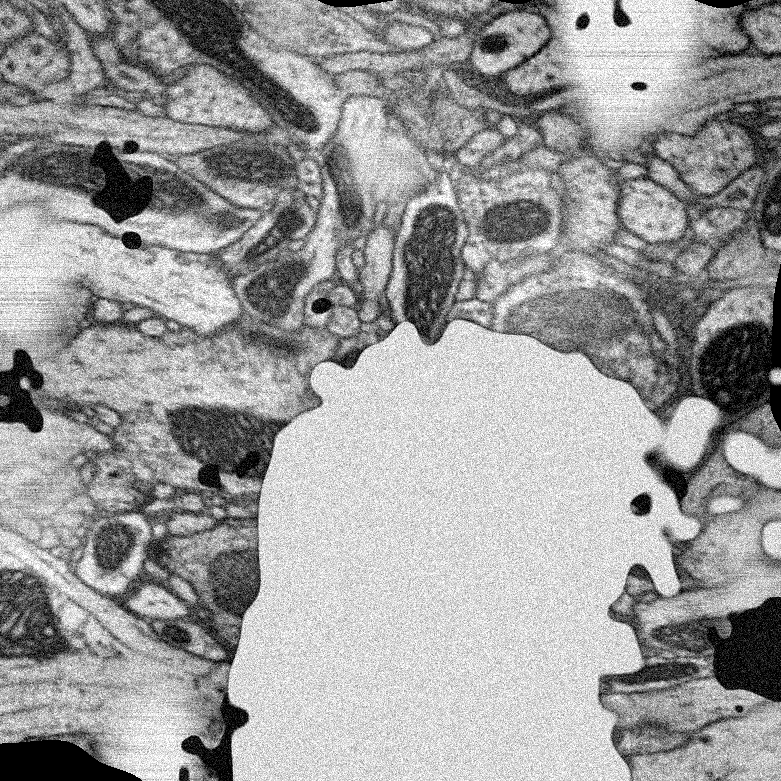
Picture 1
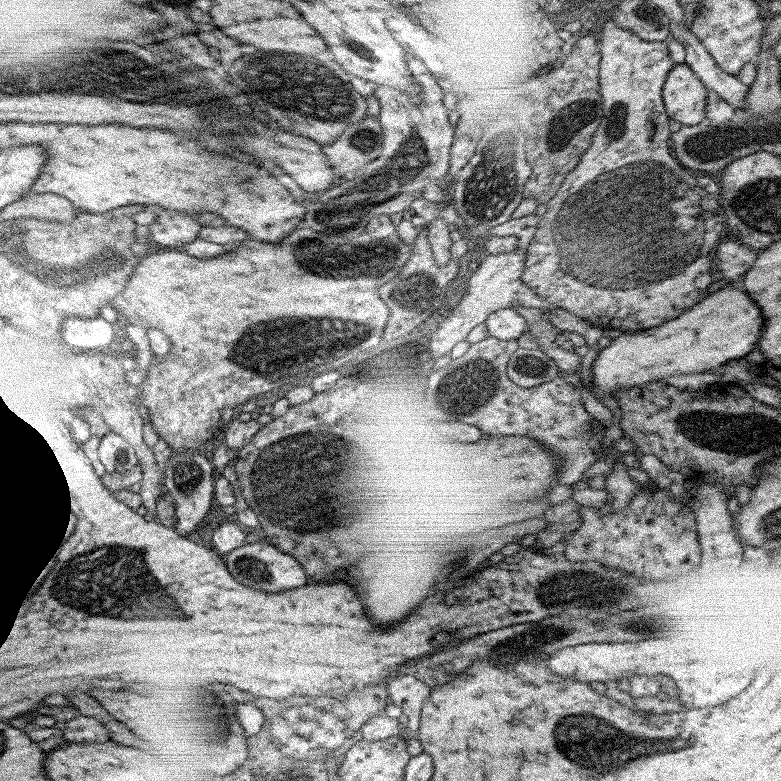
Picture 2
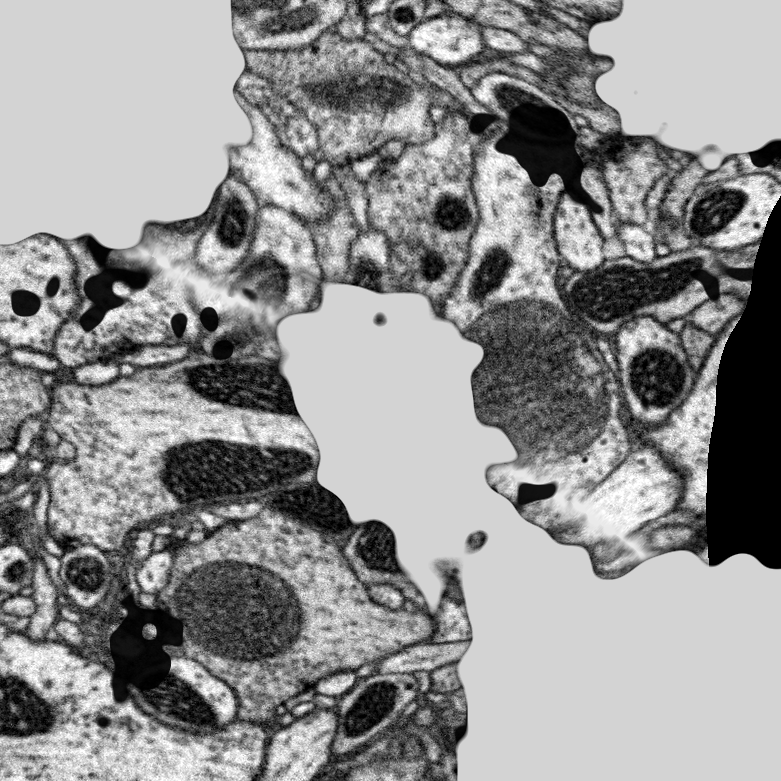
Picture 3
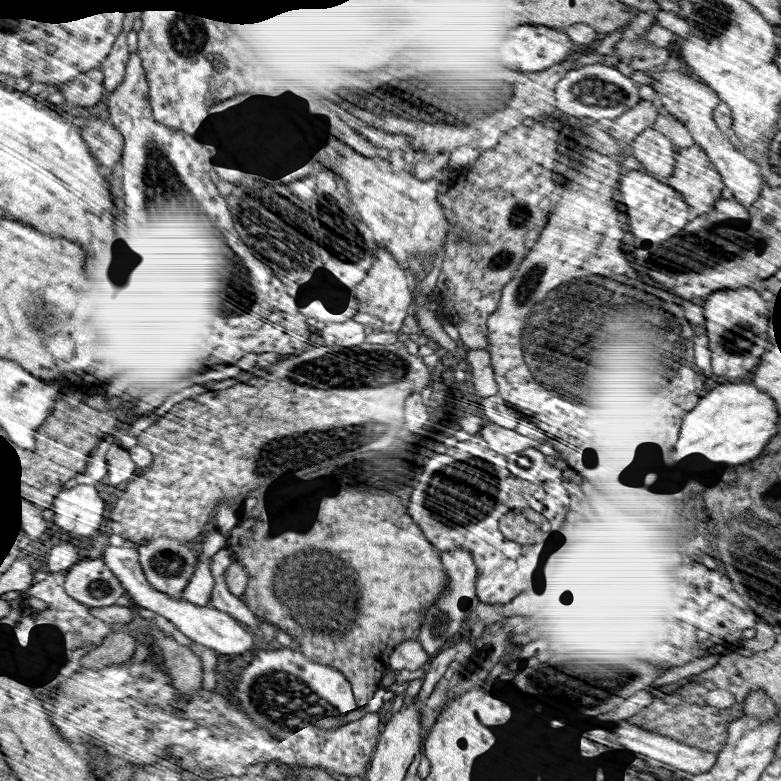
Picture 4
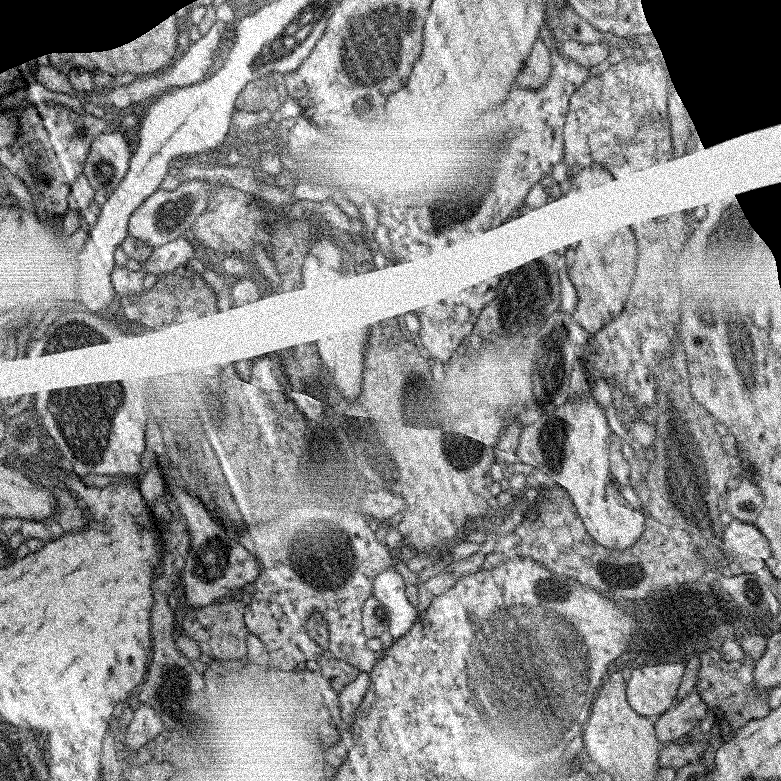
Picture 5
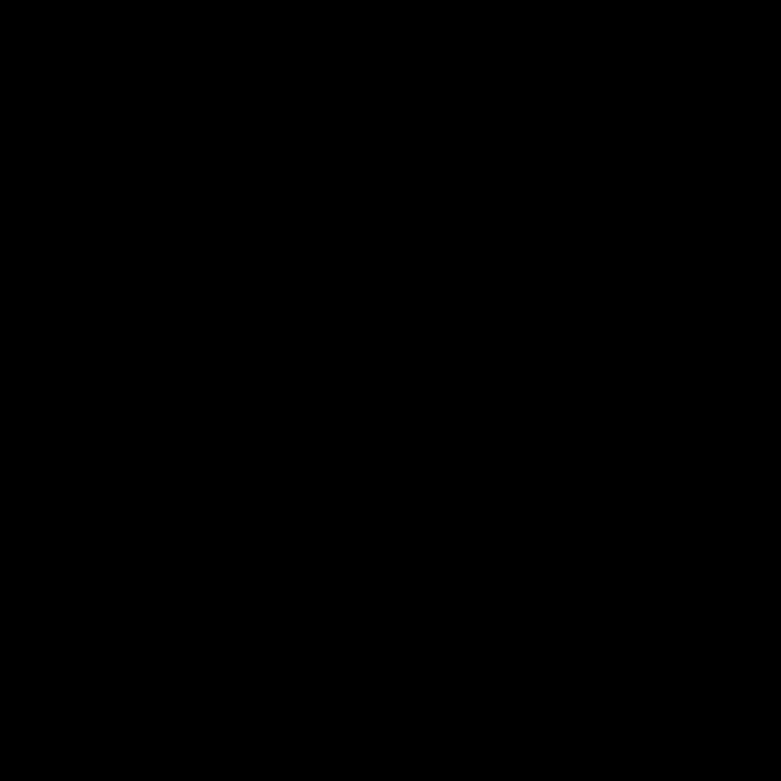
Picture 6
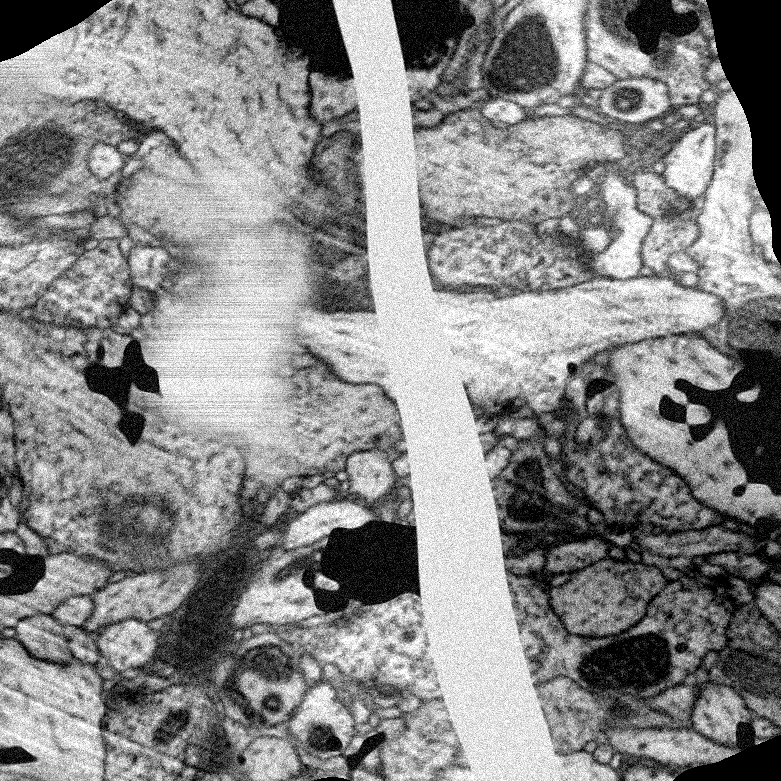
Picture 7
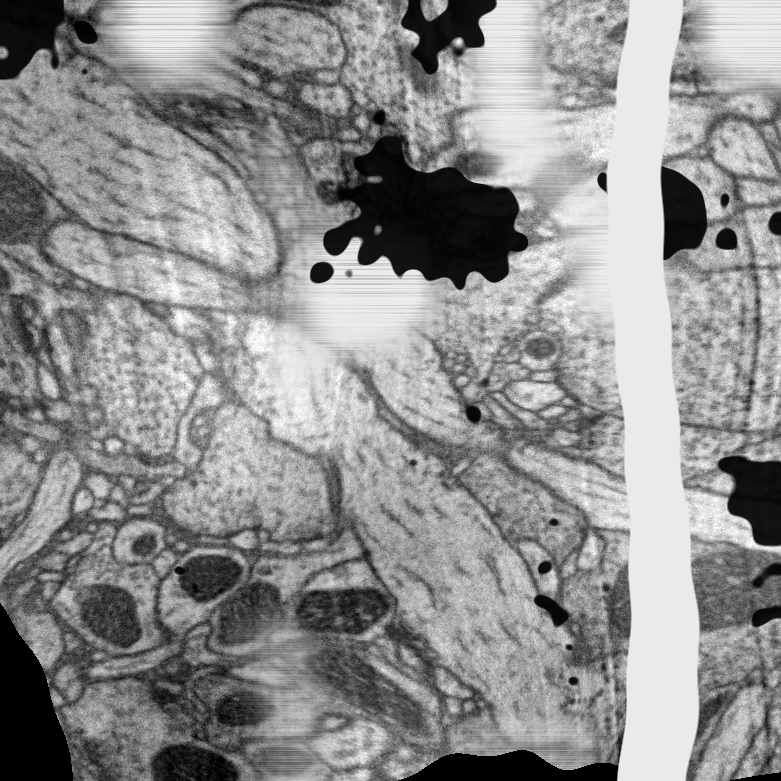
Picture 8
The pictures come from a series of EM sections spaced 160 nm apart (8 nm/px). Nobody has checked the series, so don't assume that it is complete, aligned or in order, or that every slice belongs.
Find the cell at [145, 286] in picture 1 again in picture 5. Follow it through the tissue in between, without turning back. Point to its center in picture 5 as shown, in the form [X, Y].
[375, 35]

